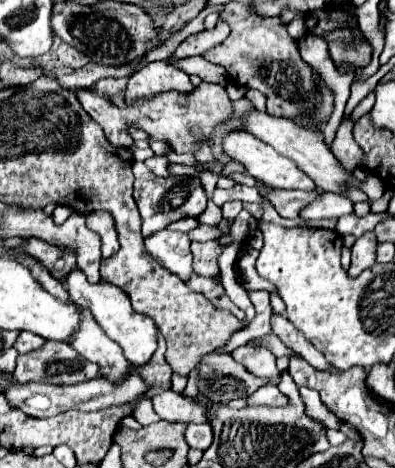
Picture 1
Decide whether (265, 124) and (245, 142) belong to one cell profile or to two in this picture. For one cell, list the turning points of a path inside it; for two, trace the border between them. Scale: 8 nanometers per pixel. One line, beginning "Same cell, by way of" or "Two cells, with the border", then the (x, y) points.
Two cells, with the border (245, 131), (252, 133), (261, 141), (267, 143), (267, 145), (271, 145), (277, 153), (287, 156), (299, 168)

